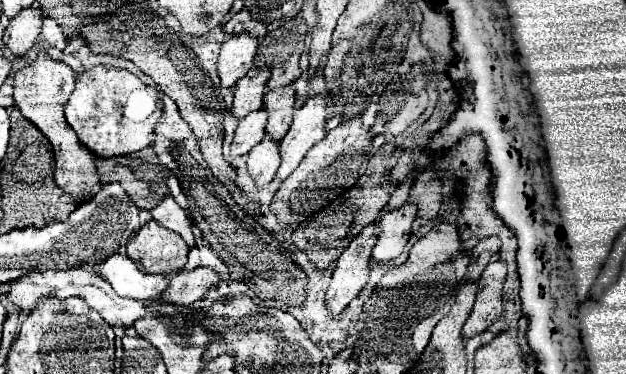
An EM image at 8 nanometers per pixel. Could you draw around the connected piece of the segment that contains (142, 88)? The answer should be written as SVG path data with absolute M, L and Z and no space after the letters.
M95 66L77 74L75 90L65 104L65 118L79 140L97 156L123 156L151 144L149 134L163 114L163 102L155 88L145 86L135 74L117 68Z

